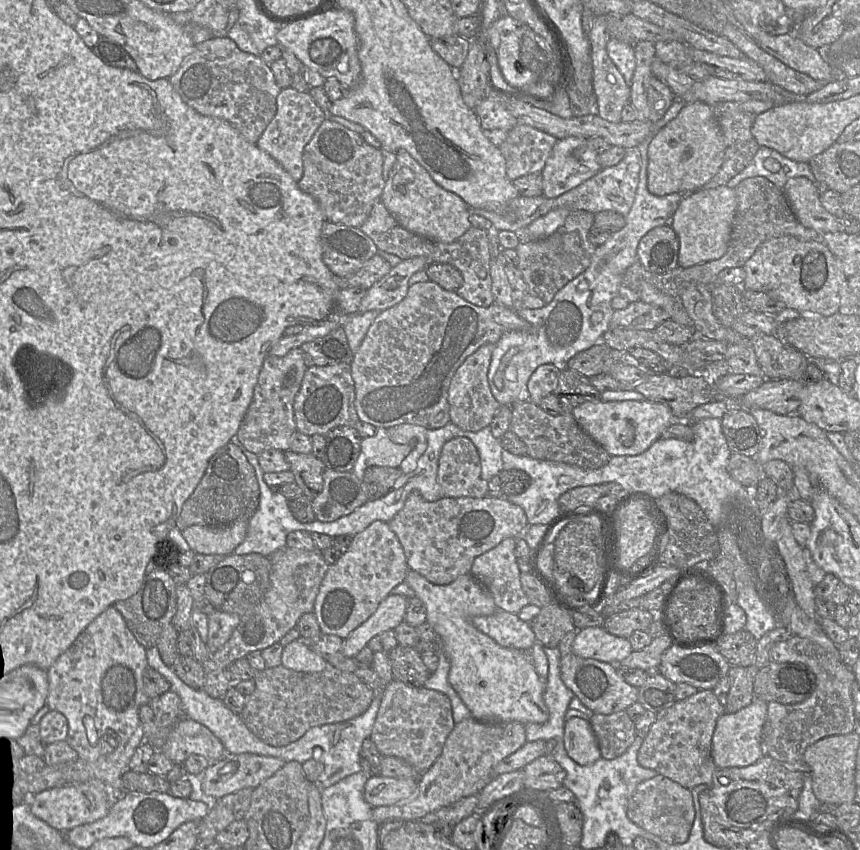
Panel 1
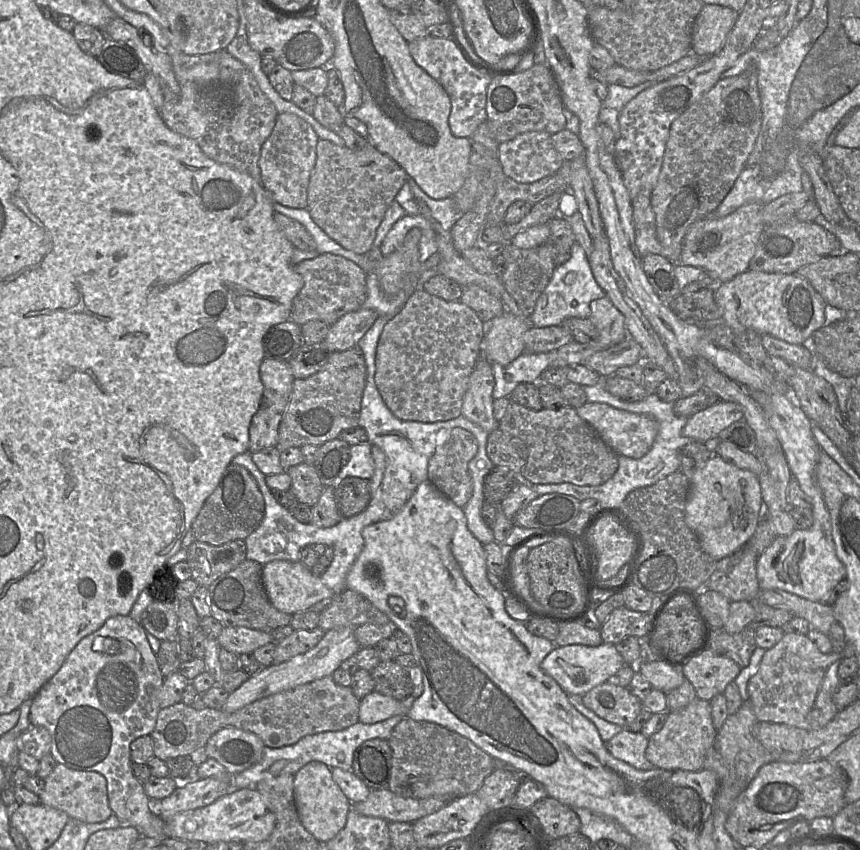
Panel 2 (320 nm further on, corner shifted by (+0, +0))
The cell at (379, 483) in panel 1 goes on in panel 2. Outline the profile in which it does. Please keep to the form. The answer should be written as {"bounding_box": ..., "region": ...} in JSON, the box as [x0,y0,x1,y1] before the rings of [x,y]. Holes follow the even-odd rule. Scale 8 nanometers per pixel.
{"bounding_box":[334,477,371,518],"region":[[[347,477],[334,487],[334,496],[343,518],[357,515],[371,500],[370,479]]]}

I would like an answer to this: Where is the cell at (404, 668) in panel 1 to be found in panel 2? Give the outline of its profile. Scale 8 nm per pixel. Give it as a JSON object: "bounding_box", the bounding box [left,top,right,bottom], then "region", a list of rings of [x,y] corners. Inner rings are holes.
{"bounding_box":[370,660,413,701],"region":[[[395,660],[381,661],[370,673],[375,683],[375,691],[399,701],[412,695],[413,684],[408,669]]]}

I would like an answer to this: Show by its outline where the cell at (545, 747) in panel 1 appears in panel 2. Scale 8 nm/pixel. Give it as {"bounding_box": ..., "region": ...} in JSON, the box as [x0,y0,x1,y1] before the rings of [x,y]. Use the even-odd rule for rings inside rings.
{"bounding_box":[352,789,449,823],"region":[[[372,789],[366,800],[352,804],[352,807],[364,816],[382,818],[388,822],[414,823],[437,812],[449,801],[438,797],[408,798],[389,789]]]}

